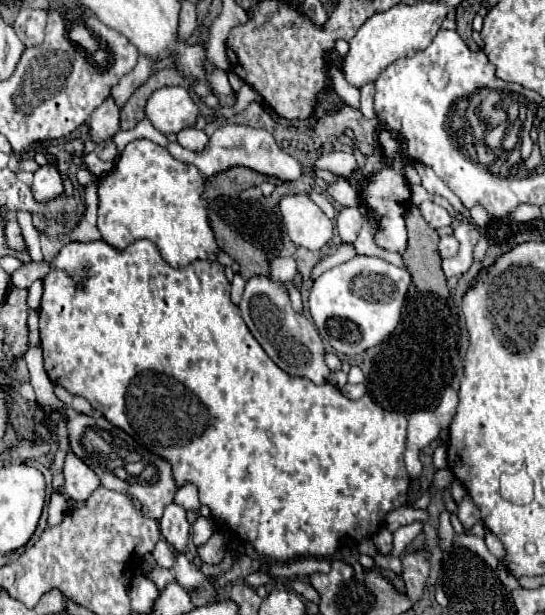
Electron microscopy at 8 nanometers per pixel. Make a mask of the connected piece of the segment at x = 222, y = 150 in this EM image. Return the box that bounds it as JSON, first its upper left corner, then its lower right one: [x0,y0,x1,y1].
[166,124,302,182]

